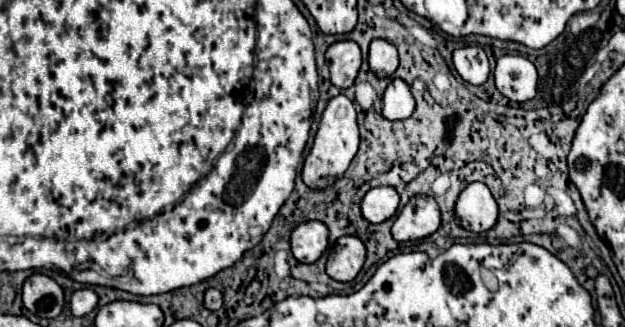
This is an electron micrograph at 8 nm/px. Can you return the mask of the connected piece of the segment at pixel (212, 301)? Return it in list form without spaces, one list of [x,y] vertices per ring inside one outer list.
[[[210,288],[205,292],[203,305],[211,311],[219,310],[223,305],[222,293],[214,288]]]

